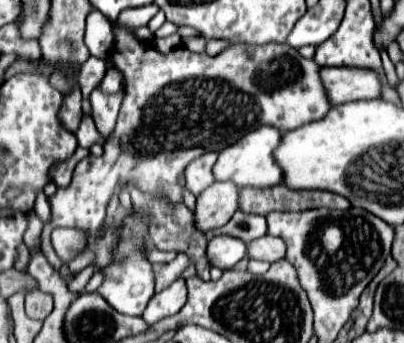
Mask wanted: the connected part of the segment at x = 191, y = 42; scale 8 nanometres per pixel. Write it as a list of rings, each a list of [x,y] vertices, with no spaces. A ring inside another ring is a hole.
[[[203,36],[182,38],[181,44],[186,49],[189,49],[191,52],[195,53],[205,52],[205,37]]]

